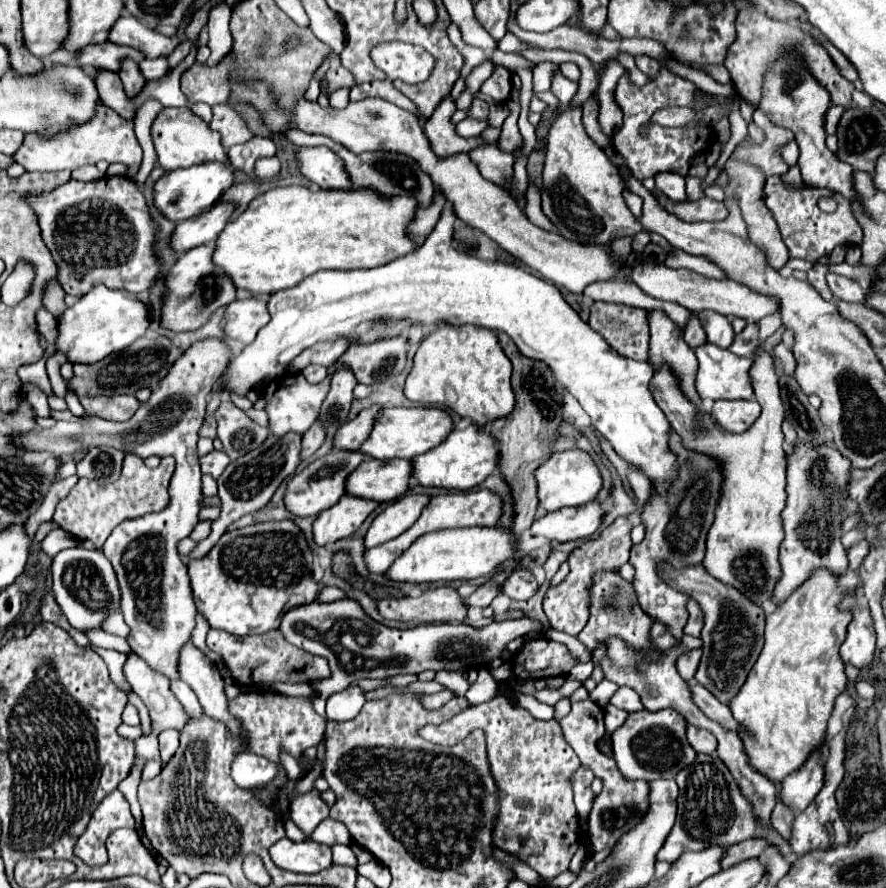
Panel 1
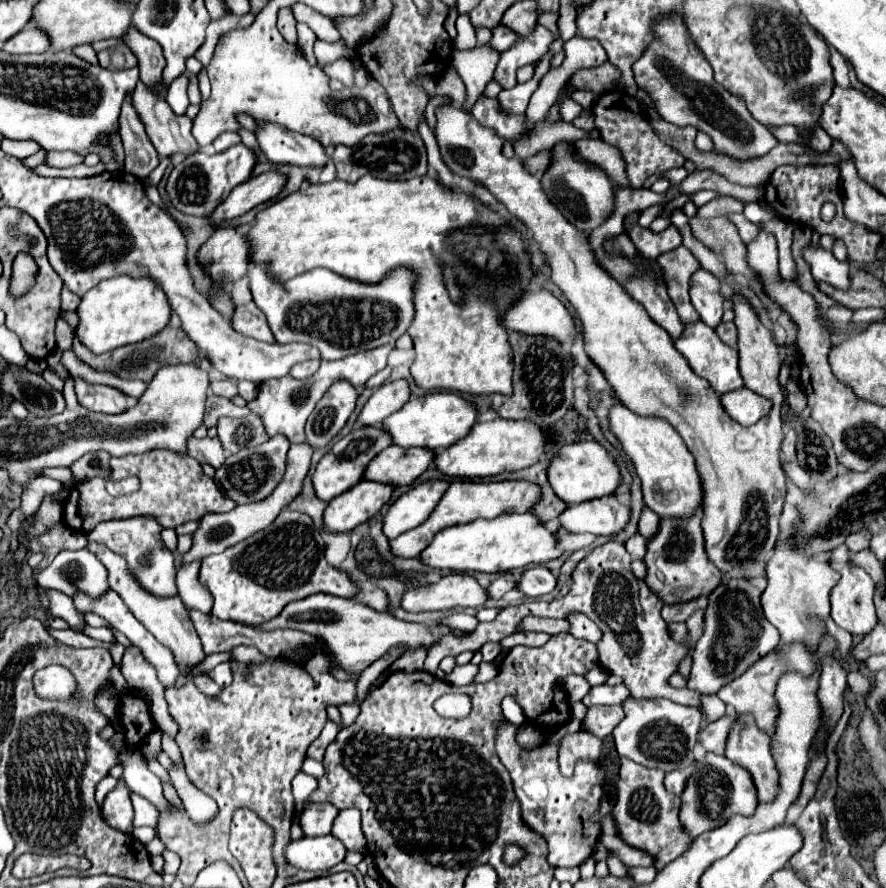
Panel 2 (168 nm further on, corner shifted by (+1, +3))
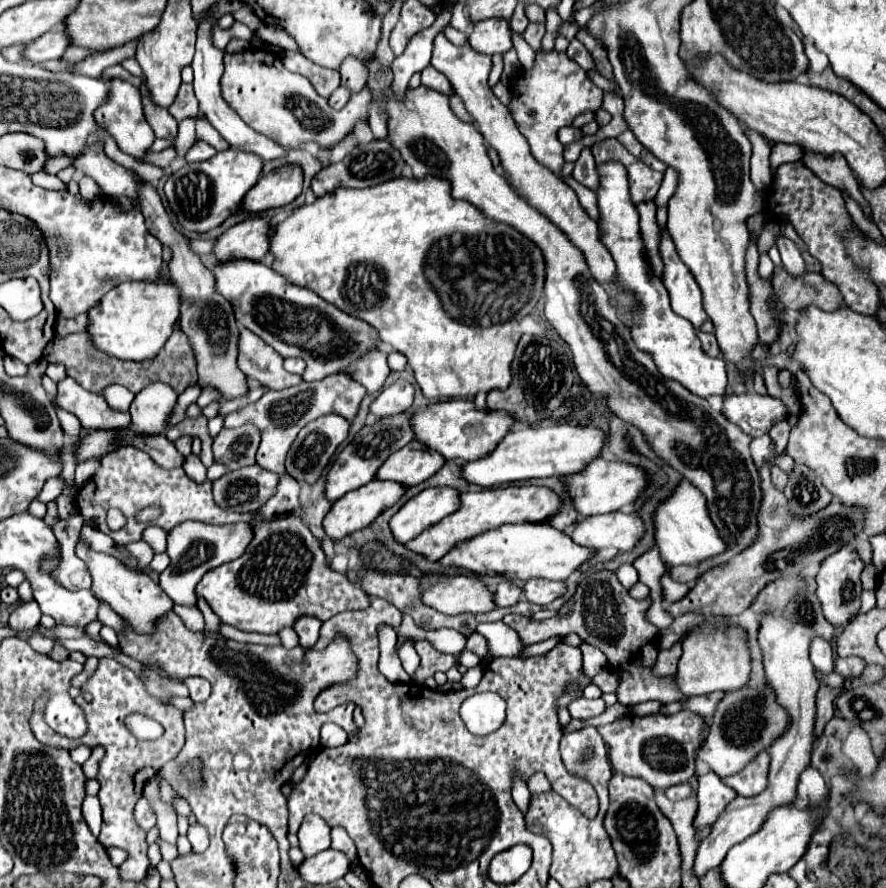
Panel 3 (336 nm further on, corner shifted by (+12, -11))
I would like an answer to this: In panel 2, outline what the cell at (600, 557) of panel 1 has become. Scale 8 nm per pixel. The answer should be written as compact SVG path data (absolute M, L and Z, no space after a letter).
M571 612L565 620L569 622L569 634L573 634L575 638L583 638L589 642L597 642L601 638L601 630L595 626L595 622L591 622L581 612Z

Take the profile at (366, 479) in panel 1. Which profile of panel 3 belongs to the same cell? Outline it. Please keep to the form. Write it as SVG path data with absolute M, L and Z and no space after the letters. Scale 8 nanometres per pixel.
M412 440L410 446L400 448L382 464L376 478L402 482L404 486L416 486L434 476L444 462L446 458L442 458L442 454L430 450L418 440Z

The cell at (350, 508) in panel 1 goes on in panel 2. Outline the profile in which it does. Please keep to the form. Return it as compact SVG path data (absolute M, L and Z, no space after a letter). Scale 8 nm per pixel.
M361 480L345 494L329 502L323 522L329 532L351 532L359 524L375 516L385 502L389 502L393 488Z

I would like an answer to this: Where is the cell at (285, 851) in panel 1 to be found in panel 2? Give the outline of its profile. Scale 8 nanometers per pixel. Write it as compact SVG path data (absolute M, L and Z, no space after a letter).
M303 836L301 840L289 842L285 848L285 860L299 870L329 870L343 862L345 846L333 836Z

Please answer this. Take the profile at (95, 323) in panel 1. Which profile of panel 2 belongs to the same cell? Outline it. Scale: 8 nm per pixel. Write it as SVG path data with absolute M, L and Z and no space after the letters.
M117 276L109 280L101 280L93 286L77 306L79 324L75 328L75 336L93 352L103 354L111 352L127 342L135 344L153 334L157 334L169 322L171 308L167 296L157 288L157 284L149 278L131 278Z

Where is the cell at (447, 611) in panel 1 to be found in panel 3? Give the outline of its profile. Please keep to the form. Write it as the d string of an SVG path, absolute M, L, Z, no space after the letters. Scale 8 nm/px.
M456 574L424 592L422 600L442 614L482 614L494 610L494 592L474 574Z

